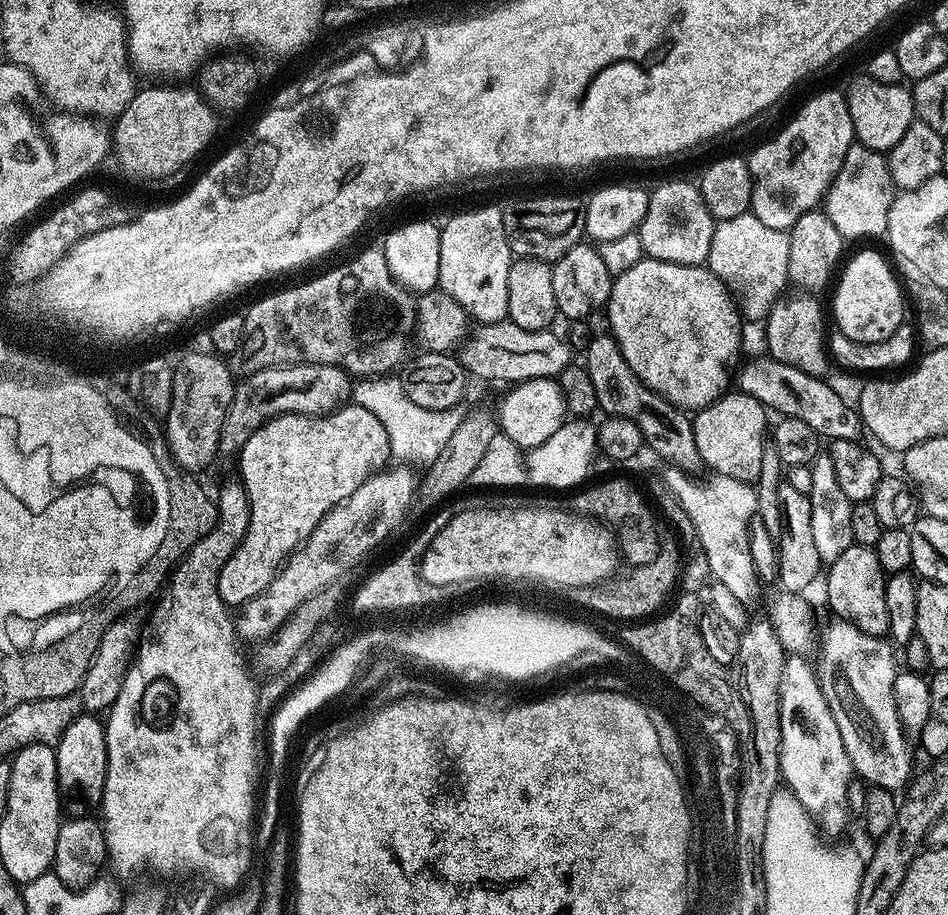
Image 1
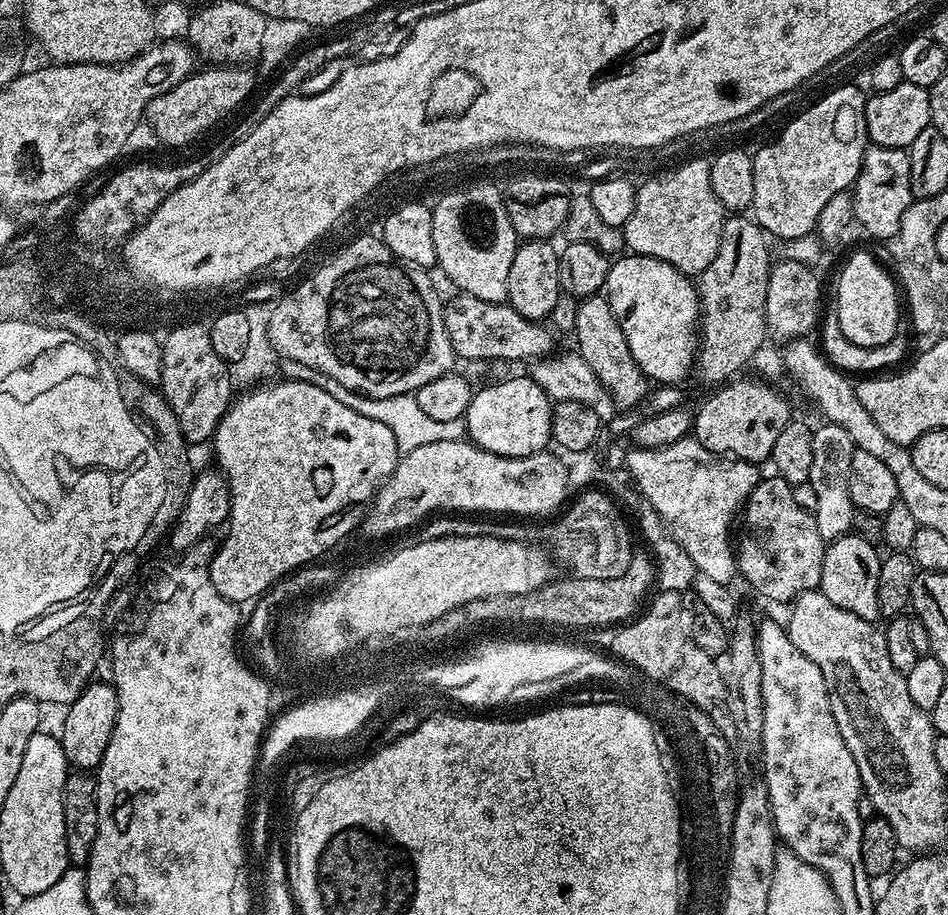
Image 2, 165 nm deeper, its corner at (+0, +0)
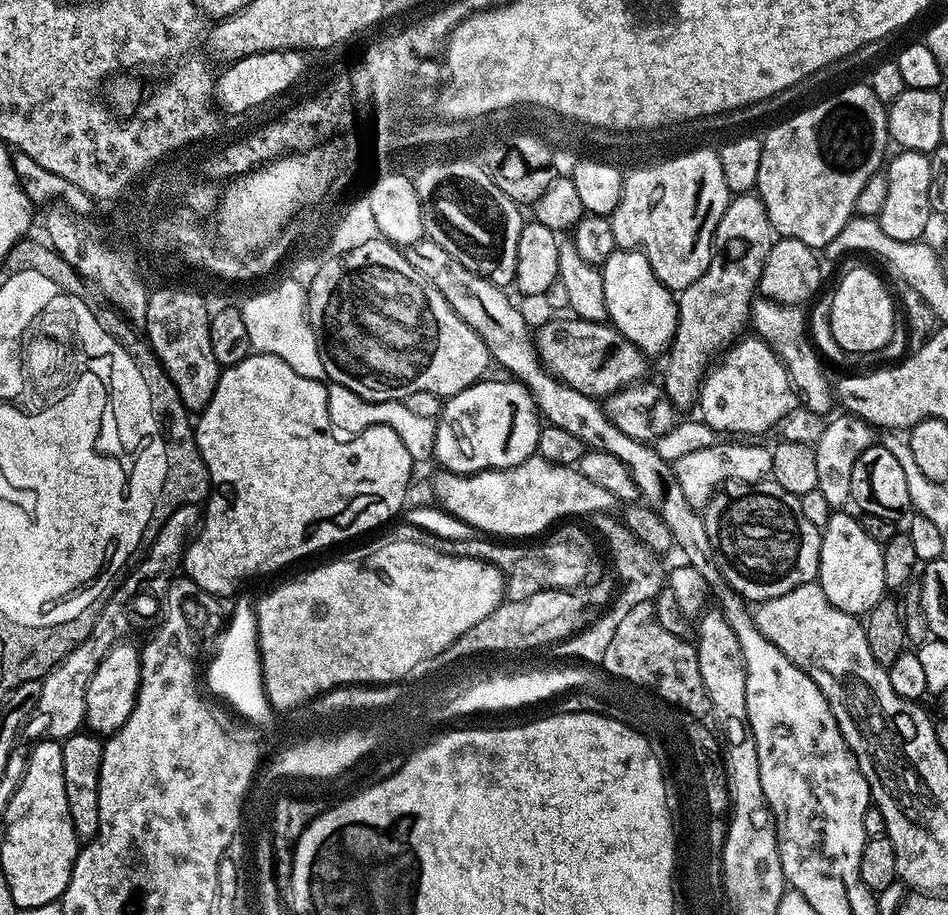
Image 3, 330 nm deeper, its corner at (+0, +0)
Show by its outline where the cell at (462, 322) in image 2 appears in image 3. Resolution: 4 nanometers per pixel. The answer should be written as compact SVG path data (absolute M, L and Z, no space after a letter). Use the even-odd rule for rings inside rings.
M548 320L534 332L536 352L540 361L551 376L555 376L560 383L578 390L578 394L586 394L593 398L607 398L613 396L618 390L628 388L631 384L645 379L644 371L647 370L649 361L634 342L630 342L611 323L590 322L589 320Z

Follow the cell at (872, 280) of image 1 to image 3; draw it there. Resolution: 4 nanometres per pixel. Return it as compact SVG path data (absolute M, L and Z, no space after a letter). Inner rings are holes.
M852 268L840 280L836 293L831 293L828 305L828 321L834 334L834 342L842 346L842 350L853 354L859 352L876 352L887 349L896 328L898 308L892 305L894 296L888 293L886 285L880 281L876 272L868 268Z

